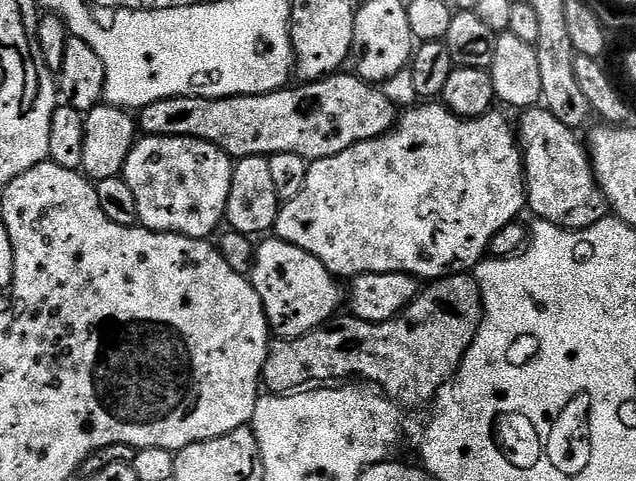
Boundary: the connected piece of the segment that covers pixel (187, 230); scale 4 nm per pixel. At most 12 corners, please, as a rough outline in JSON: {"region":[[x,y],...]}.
{"region":[[143,135],[121,177],[149,232],[223,227],[235,161]]}

